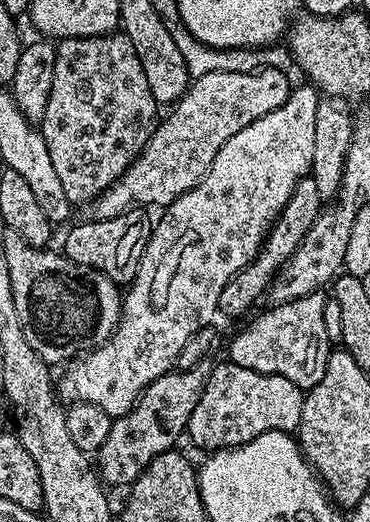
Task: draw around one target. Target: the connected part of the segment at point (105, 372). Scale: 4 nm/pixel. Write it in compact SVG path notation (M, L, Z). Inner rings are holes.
M312 85L304 86L294 86L290 90L288 101L283 105L279 105L279 109L259 117L259 121L251 121L251 125L247 125L247 129L239 129L239 133L235 133L235 137L231 137L231 141L227 141L227 145L223 145L223 149L219 149L219 153L215 153L215 161L211 165L211 169L207 169L205 176L190 191L183 193L175 202L170 203L168 207L160 212L161 220L158 223L156 220L152 224L149 240L145 246L143 257L137 266L135 277L132 283L128 284L121 300L121 320L117 323L117 330L101 347L94 347L88 353L74 358L64 368L66 371L62 373L61 379L59 375L55 383L55 390L62 400L72 401L73 403L89 402L91 405L97 405L99 409L103 409L113 418L127 414L136 405L137 398L144 395L147 388L155 380L174 370L179 357L179 349L183 349L185 342L191 338L191 333L195 333L203 325L214 322L213 314L215 316L218 314L219 297L223 293L223 289L231 280L236 279L241 270L257 256L257 252L261 250L266 242L267 236L273 224L277 222L281 211L292 200L295 185L300 179L306 178L312 172L313 154L315 153L315 111L319 109L319 101L322 96L319 94L318 88Z

